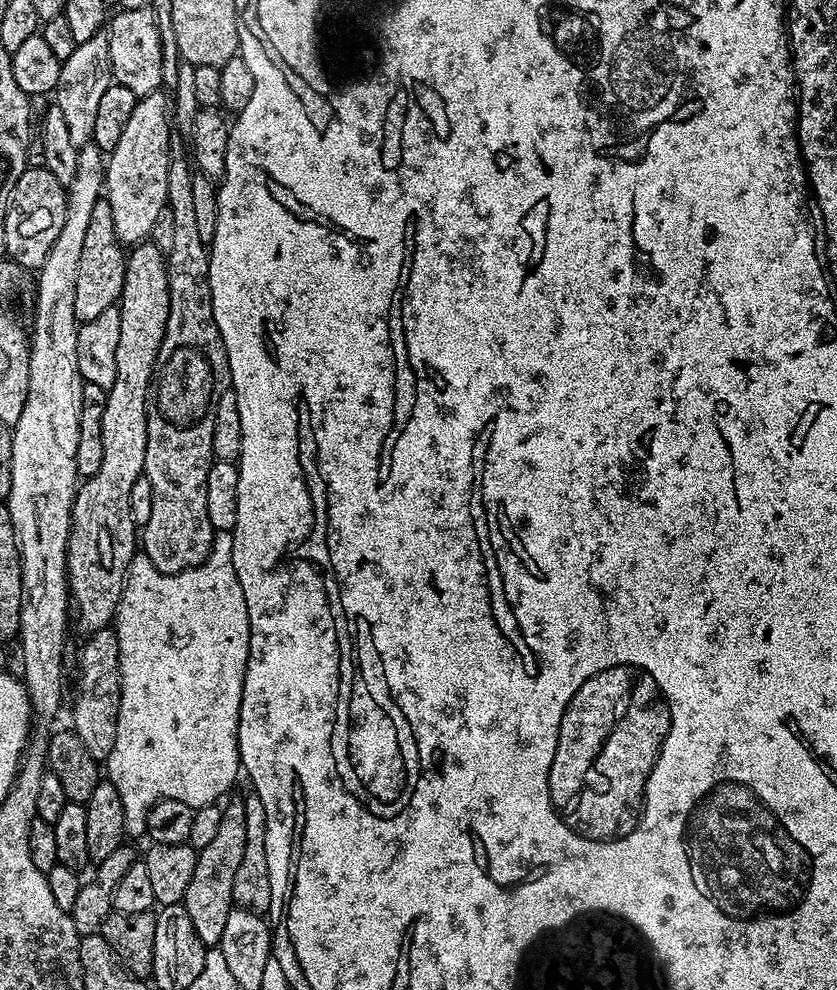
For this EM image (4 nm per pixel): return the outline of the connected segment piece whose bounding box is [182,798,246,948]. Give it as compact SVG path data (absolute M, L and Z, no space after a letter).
M229 799L222 808L222 822L218 822L218 831L206 847L196 854L194 878L190 878L190 886L186 886L186 894L182 901L190 920L194 923L199 940L205 947L219 945L224 933L228 916L233 910L234 877L238 866L242 863L242 853L246 851L246 810L243 799Z

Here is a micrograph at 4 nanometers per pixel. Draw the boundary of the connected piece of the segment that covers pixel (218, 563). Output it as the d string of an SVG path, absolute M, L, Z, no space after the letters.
M216 532L210 554L195 568L159 572L148 556L132 557L114 621L120 663L120 705L118 734L106 761L106 779L122 797L125 833L143 837L145 815L158 800L178 798L178 802L186 802L186 806L194 809L223 801L236 775L241 775L236 735L248 661L250 618L242 586L238 586L238 574L234 574L233 550L231 532Z

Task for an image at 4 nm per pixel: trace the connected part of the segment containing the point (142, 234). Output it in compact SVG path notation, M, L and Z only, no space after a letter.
M163 91L151 92L149 96L141 96L134 106L134 114L130 114L130 122L126 122L126 130L122 130L122 139L110 153L104 169L104 192L110 206L110 214L114 214L114 226L121 244L135 246L147 241L152 234L154 222L158 222L158 213L168 202L166 178L168 167L172 161L170 154L170 138L174 135L174 124L170 119L170 100L164 97Z

